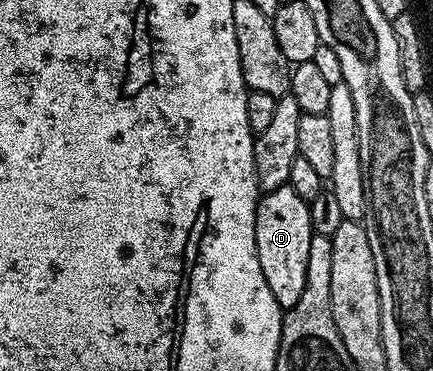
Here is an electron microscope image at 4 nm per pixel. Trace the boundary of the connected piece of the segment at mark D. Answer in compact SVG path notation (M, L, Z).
M286 184L260 195L255 216L259 268L263 268L267 288L271 288L271 296L275 296L282 311L291 309L298 302L303 284L307 284L307 255L313 236L309 204L299 196L299 192Z

